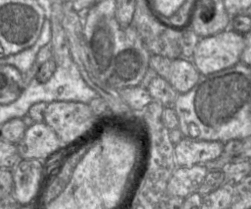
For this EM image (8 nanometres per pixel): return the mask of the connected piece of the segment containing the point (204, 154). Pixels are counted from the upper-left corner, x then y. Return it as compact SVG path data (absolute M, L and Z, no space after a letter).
M184 137L174 146L177 167L206 164L219 158L224 144L219 141L201 141Z

